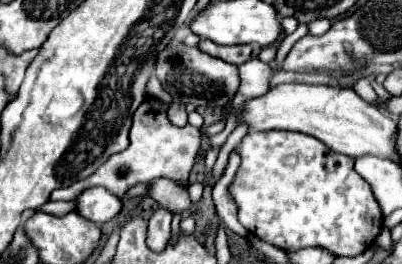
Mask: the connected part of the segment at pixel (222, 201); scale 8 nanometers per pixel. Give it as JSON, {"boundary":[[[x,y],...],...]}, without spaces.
{"boundary":[[[231,153],[229,161],[227,161],[227,169],[223,171],[223,175],[219,177],[219,181],[217,181],[215,187],[213,187],[213,205],[215,205],[215,211],[217,211],[217,215],[221,217],[221,221],[223,221],[233,233],[237,233],[237,235],[241,235],[241,237],[247,237],[249,231],[237,221],[237,207],[235,207],[235,203],[231,201],[229,191],[227,191],[227,187],[229,187],[229,183],[233,181],[233,177],[235,177],[239,165],[241,165],[239,155],[237,155],[237,153]]]}

